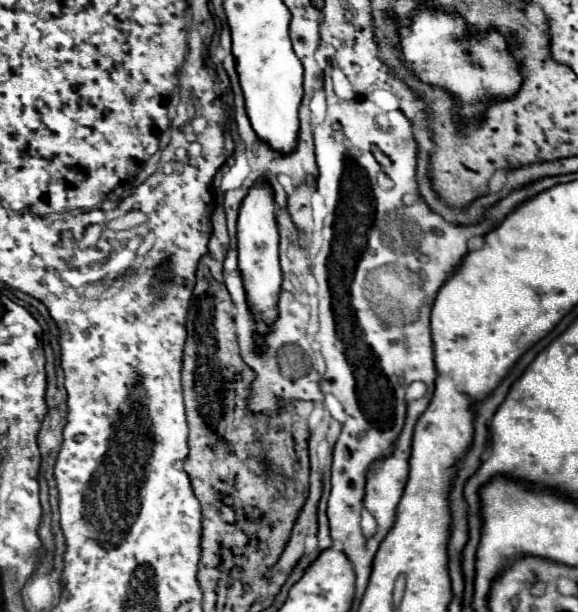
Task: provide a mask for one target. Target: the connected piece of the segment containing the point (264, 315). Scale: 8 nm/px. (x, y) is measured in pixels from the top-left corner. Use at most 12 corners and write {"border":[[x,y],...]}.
{"border":[[257,183],[237,219],[247,305],[265,325],[279,317],[283,283],[275,201]]}

